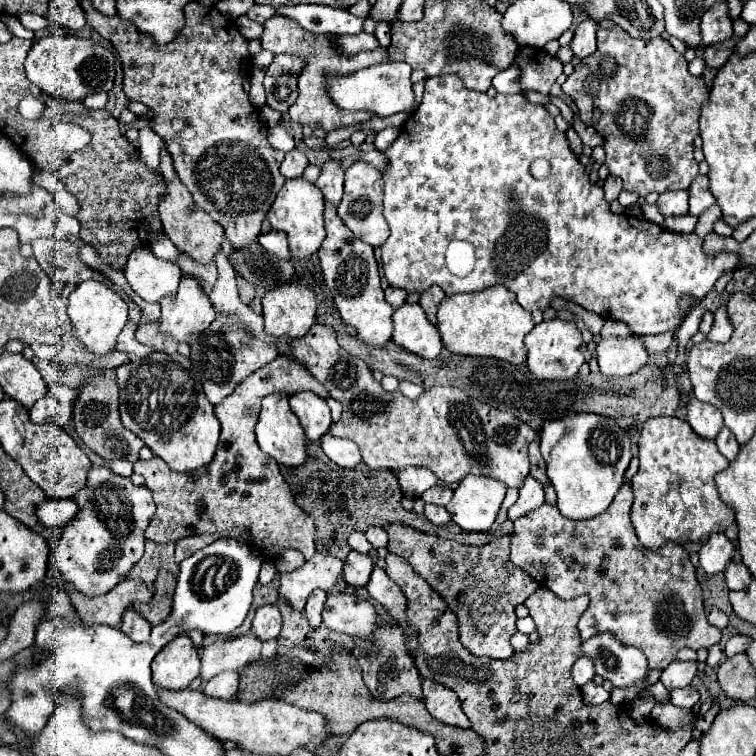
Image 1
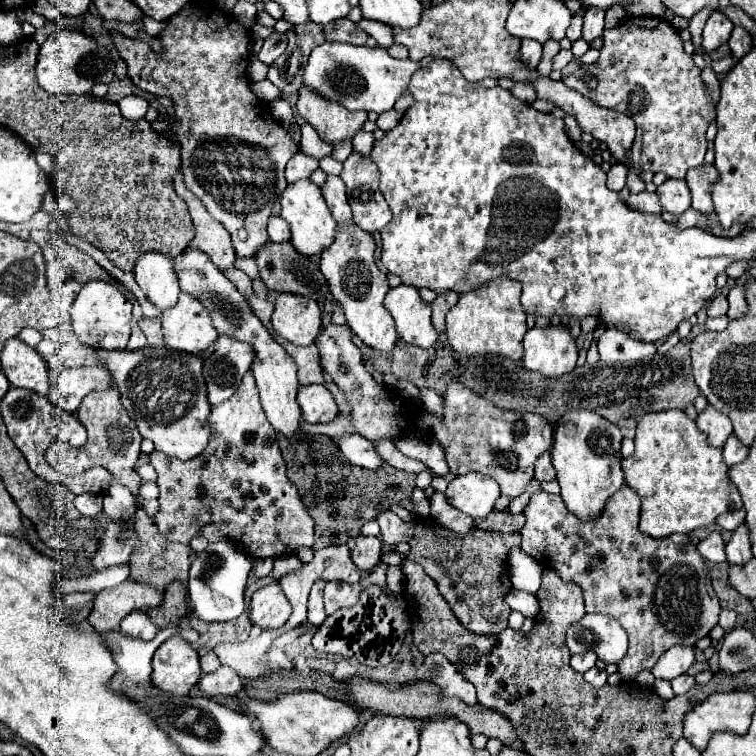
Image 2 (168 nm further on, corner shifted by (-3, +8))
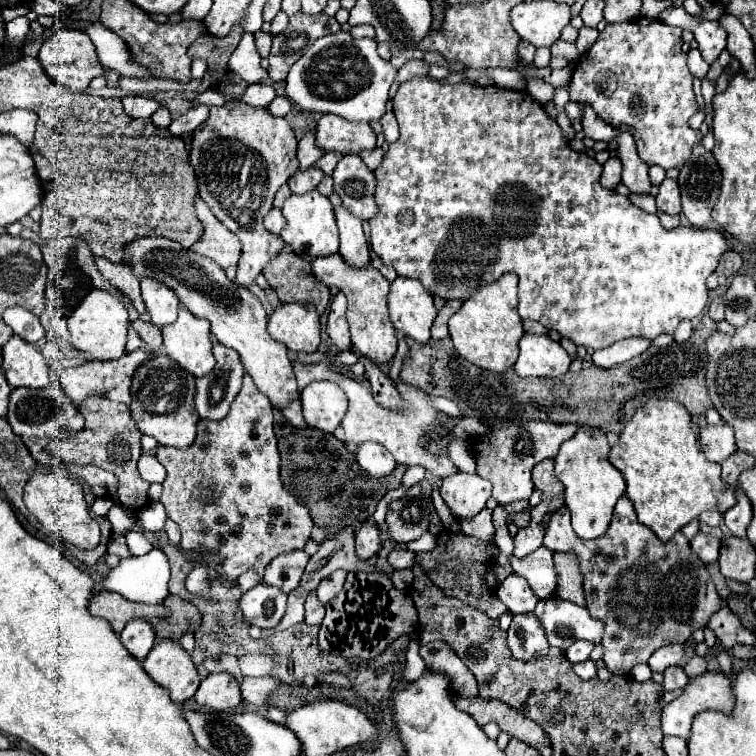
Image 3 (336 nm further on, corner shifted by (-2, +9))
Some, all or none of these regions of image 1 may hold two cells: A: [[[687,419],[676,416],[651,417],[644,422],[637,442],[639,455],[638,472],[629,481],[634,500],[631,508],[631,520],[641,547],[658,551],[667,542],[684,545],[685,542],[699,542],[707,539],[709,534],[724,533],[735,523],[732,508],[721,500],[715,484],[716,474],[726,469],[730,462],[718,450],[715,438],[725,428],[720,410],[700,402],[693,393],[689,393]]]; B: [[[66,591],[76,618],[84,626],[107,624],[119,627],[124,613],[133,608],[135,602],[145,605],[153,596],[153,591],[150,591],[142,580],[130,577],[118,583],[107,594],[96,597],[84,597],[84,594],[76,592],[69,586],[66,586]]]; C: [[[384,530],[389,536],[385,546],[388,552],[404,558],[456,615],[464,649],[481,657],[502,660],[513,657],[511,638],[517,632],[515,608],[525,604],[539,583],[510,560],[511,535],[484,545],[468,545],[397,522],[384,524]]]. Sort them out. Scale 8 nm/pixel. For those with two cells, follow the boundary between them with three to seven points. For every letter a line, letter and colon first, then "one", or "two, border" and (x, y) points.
A: two, border (686, 420), (698, 435), (714, 440)
B: one
C: one

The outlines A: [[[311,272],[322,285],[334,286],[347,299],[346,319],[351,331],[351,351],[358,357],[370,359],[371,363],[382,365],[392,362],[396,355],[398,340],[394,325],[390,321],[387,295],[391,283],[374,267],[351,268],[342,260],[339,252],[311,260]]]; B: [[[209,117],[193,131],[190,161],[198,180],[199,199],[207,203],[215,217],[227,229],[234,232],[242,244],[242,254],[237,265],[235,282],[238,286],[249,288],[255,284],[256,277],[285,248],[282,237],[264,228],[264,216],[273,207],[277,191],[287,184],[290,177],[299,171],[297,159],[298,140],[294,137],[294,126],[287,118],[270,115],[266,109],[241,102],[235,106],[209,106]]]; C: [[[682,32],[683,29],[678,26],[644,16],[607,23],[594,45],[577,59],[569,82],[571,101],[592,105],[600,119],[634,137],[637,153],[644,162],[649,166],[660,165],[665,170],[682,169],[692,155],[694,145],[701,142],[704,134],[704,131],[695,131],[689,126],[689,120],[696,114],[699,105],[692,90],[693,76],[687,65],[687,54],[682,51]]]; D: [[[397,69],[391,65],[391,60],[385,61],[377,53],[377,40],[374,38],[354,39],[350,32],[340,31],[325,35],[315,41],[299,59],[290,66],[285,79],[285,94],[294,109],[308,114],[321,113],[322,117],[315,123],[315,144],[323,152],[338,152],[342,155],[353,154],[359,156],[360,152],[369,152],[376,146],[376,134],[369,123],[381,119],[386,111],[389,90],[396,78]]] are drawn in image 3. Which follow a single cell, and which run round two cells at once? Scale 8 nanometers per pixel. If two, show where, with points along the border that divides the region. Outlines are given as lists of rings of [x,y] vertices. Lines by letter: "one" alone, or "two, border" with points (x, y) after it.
A: one
B: one
C: one
D: two, border (323, 114), (332, 113), (350, 121), (364, 121), (368, 123)

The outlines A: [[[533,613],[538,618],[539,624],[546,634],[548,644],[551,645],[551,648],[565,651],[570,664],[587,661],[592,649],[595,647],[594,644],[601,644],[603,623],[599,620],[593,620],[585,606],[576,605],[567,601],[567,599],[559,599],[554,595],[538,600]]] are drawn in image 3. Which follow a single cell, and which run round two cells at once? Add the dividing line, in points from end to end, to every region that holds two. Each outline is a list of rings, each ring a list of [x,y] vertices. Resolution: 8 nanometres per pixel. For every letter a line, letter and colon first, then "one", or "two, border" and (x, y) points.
A: two, border (593, 644), (589, 640), (577, 639), (565, 652)

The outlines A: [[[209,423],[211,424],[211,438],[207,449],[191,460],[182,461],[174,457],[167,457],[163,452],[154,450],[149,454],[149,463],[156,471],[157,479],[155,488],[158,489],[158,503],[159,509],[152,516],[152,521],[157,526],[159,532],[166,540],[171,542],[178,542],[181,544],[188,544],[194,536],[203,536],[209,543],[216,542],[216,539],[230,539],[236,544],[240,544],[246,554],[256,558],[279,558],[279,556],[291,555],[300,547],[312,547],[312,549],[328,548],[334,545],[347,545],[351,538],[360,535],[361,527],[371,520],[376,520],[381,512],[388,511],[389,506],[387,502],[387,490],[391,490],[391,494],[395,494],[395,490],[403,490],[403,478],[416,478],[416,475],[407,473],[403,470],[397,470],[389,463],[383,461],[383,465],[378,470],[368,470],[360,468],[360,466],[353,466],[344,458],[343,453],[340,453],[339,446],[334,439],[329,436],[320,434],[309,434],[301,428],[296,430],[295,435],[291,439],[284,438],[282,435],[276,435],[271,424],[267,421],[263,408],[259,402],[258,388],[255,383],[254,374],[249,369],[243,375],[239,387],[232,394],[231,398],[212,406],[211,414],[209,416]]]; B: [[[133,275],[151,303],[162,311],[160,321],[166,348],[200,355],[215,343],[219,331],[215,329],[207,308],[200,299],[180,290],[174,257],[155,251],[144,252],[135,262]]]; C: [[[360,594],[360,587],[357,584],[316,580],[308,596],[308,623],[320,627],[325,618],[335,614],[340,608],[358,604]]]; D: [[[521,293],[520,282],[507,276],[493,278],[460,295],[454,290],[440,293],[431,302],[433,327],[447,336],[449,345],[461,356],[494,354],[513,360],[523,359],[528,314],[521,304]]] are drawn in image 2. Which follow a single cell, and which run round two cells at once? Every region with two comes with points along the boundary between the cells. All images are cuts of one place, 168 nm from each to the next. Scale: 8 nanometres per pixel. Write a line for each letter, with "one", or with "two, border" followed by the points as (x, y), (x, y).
A: two, border (276, 435), (286, 476), (313, 520), (312, 546)
B: two, border (181, 290), (174, 304), (162, 311)
C: two, border (327, 581), (322, 593), (323, 609), (327, 616)
D: two, border (460, 295), (444, 315), (444, 332)

